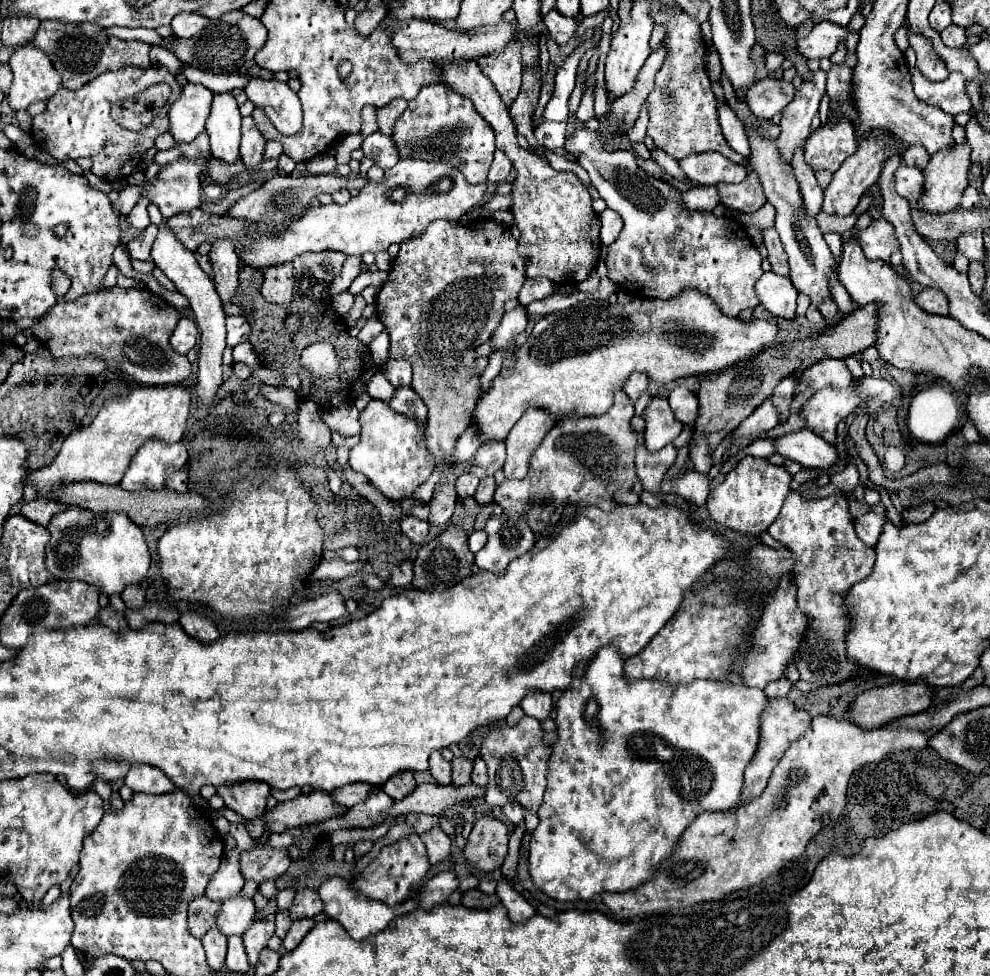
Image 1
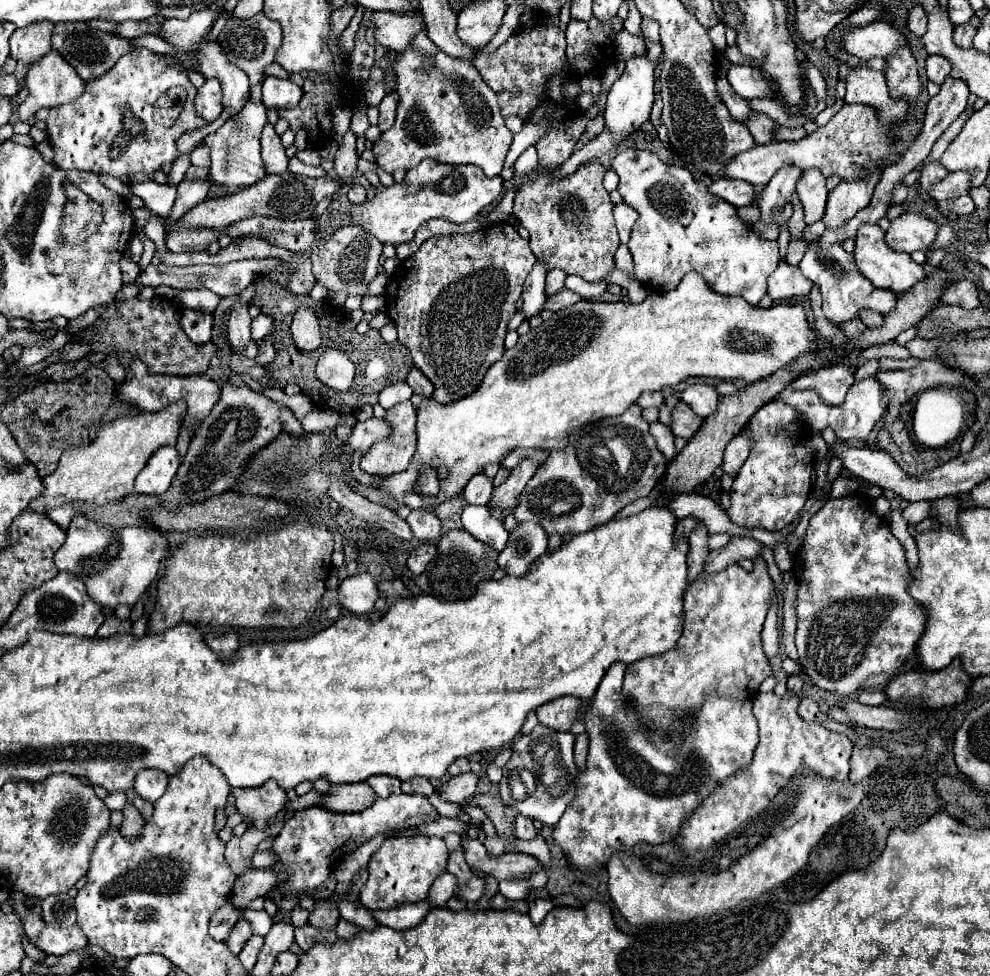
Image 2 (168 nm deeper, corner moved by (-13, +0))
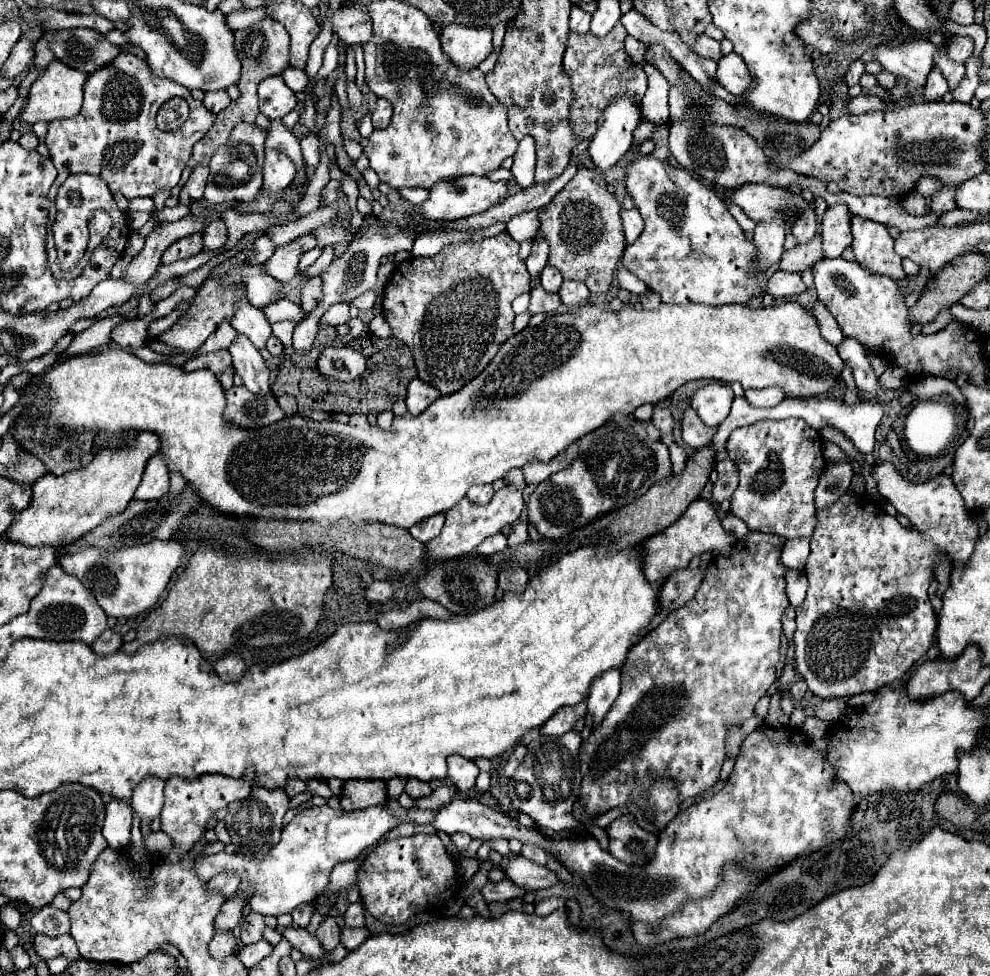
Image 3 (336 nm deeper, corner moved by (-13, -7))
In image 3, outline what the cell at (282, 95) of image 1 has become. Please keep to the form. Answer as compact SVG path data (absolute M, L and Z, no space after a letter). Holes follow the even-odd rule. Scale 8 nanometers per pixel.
M281 75L267 77L259 83L259 111L269 119L281 119L291 109L295 109L297 97L285 85Z

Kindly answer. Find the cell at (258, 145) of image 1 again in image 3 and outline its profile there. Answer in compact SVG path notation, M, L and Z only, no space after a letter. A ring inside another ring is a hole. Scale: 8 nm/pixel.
M275 149L265 151L265 167L263 167L263 191L269 195L281 193L295 177L293 161Z

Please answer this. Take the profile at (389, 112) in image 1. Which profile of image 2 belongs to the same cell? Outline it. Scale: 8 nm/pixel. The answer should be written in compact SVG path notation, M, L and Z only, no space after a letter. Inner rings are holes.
M389 92L385 94L383 102L379 104L379 128L387 130L395 124L395 114L397 114L397 104L399 104L399 94Z

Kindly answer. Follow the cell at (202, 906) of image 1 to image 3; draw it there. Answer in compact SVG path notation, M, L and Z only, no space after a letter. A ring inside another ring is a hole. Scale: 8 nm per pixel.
M231 931L217 933L209 943L209 953L213 959L223 959L227 955L233 955L235 951L237 951L237 939Z

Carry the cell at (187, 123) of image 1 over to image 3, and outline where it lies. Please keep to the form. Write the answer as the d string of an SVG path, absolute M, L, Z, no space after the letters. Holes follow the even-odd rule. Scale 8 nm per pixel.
M209 91L209 93L205 93L203 103L205 103L205 107L207 107L209 111L219 113L219 111L223 111L223 109L231 103L231 99L229 99L227 91Z

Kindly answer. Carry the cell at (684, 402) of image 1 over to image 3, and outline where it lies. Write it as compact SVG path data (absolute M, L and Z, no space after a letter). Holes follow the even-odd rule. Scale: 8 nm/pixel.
M709 383L693 395L691 407L699 413L705 425L719 425L729 415L733 397L735 395L733 389L729 389L729 385Z

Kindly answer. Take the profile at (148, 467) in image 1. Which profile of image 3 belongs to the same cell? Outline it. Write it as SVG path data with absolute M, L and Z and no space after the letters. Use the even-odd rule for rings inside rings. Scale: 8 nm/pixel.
M153 455L143 471L141 485L135 491L135 499L159 499L169 491L169 469L163 465L161 455Z

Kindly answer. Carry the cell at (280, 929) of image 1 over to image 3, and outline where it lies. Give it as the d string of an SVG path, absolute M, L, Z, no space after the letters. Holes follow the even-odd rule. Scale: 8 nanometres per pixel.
M303 903L303 905L299 905L291 915L293 915L293 923L295 923L295 925L307 927L307 925L309 925L309 919L311 919L311 915L313 915L313 905L311 905L311 903Z

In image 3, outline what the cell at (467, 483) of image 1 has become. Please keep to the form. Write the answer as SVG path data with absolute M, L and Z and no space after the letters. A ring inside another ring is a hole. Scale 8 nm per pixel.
M473 485L469 491L467 491L467 497L477 503L477 505L487 505L493 497L493 487L491 485Z

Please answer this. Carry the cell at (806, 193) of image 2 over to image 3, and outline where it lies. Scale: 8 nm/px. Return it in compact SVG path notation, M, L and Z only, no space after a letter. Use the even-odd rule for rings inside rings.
M813 207L809 211L803 211L801 217L795 219L795 223L791 225L791 233L799 245L809 243L815 237L815 229L817 229L817 221L815 221L815 209Z

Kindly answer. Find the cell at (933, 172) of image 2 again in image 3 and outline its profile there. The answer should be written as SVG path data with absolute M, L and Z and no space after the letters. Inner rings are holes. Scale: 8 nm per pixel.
M945 185L939 193L935 193L931 197L931 211L935 215L943 215L943 213L947 213L947 211L951 211L955 207L957 207L957 203L955 203L955 187Z

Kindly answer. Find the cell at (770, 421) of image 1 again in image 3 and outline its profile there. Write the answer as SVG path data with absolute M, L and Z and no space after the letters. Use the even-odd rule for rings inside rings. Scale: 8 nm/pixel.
M729 457L721 459L715 469L717 469L717 481L713 485L713 499L717 503L721 503L725 499L731 499L733 491L737 489L739 477L737 477L737 471L735 471L735 463L731 463Z

